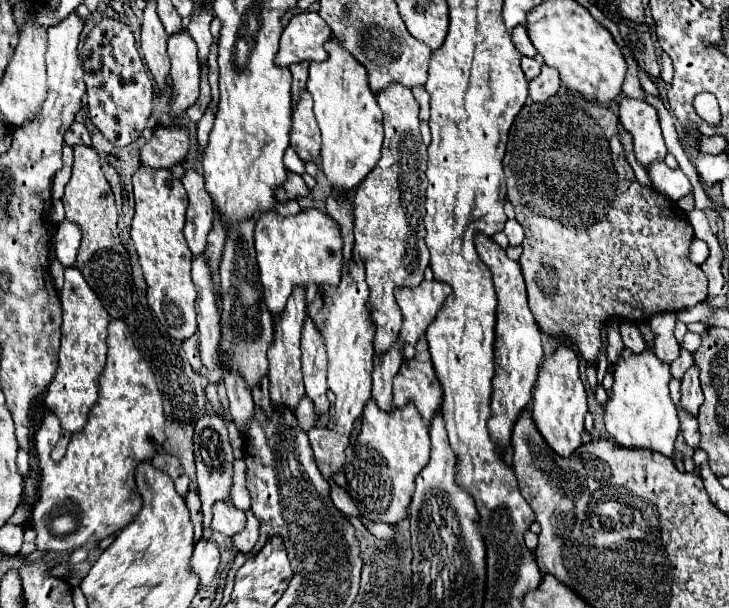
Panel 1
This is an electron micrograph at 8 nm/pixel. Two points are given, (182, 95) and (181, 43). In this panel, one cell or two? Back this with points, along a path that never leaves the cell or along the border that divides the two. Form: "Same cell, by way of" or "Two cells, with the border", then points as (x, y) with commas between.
Same cell, by way of (182, 69)

